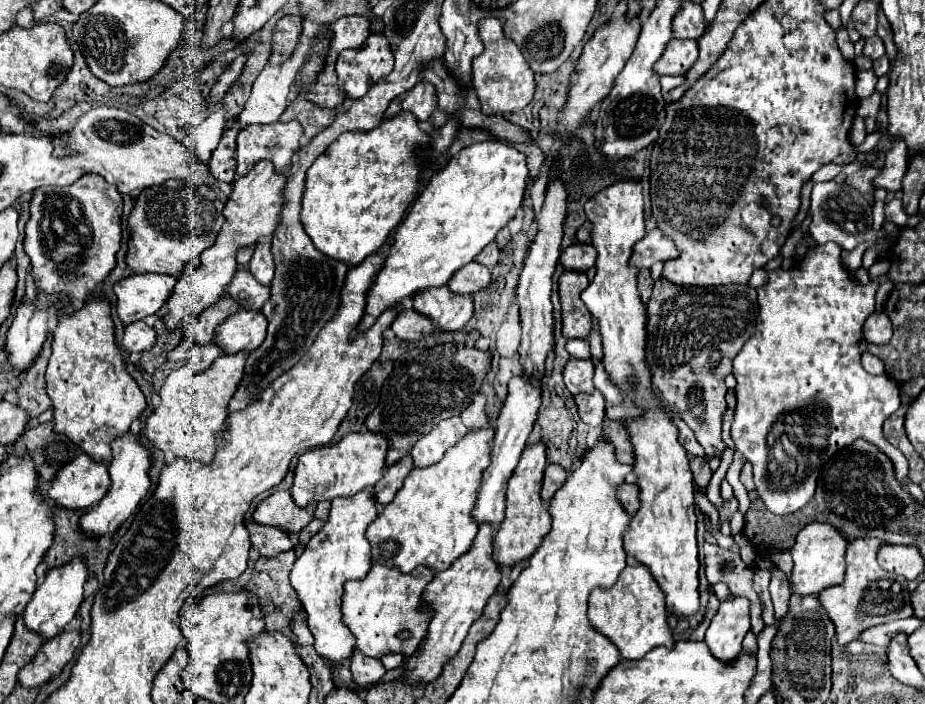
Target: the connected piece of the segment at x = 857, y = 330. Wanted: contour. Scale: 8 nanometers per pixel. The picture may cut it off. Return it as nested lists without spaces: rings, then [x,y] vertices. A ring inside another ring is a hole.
[[[833,242],[829,244],[823,244],[823,246],[817,246],[813,248],[801,264],[797,264],[795,268],[791,270],[771,270],[769,272],[769,282],[767,286],[759,288],[757,294],[759,294],[759,322],[757,322],[757,328],[755,328],[755,334],[751,336],[751,340],[747,340],[747,344],[741,348],[741,352],[733,358],[733,376],[737,380],[737,386],[735,386],[735,394],[737,394],[737,408],[735,408],[735,420],[731,424],[731,438],[733,438],[733,444],[735,448],[753,464],[753,480],[755,480],[755,492],[757,496],[763,500],[765,508],[769,512],[773,512],[775,516],[787,516],[787,514],[793,514],[797,510],[801,510],[815,494],[815,488],[817,488],[817,478],[823,470],[823,466],[833,458],[833,454],[837,454],[839,450],[843,450],[845,446],[849,446],[851,442],[855,442],[857,438],[863,438],[875,446],[879,446],[893,462],[895,466],[895,472],[897,472],[897,478],[899,482],[903,482],[907,478],[907,458],[895,448],[891,446],[885,436],[883,436],[883,420],[889,418],[899,406],[901,406],[901,398],[899,398],[899,384],[895,380],[891,380],[889,376],[881,374],[881,376],[873,376],[869,372],[863,370],[861,366],[861,340],[863,340],[863,324],[865,320],[875,312],[875,290],[877,290],[877,284],[867,284],[867,286],[859,286],[851,280],[849,272],[843,268],[841,264],[841,250],[839,246],[835,246]]]

